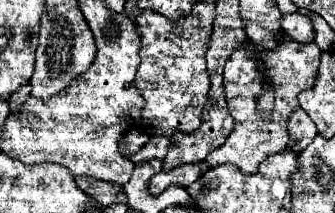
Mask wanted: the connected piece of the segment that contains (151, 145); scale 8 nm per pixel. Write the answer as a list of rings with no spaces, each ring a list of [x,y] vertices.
[[[152,136],[148,140],[148,144],[140,152],[136,152],[132,158],[134,160],[148,160],[148,158],[160,158],[162,160],[166,156],[166,152],[168,152],[168,138]]]

